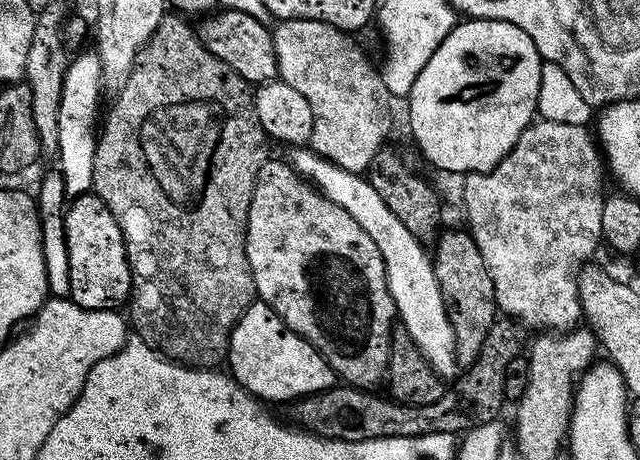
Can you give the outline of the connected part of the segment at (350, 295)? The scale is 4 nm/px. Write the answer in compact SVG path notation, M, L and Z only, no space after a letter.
M269 160L261 168L261 172L257 172L257 184L253 188L253 200L249 204L245 250L249 268L253 272L253 284L258 301L269 304L269 308L273 308L273 312L277 312L277 316L281 316L281 320L285 320L285 324L289 328L293 328L293 332L297 332L306 342L311 342L313 348L317 348L317 352L335 369L336 375L346 385L357 386L361 390L370 390L378 387L378 382L380 385L386 379L387 365L391 355L391 332L397 326L397 313L393 296L389 292L387 273L385 264L381 260L381 252L377 252L377 244L373 244L373 236L369 236L369 232L365 232L365 228L361 228L361 224L357 224L357 220L353 220L353 216L349 216L349 212L345 212L345 208L333 204L333 200L326 198L320 190L316 190L306 178L296 172L290 161Z

